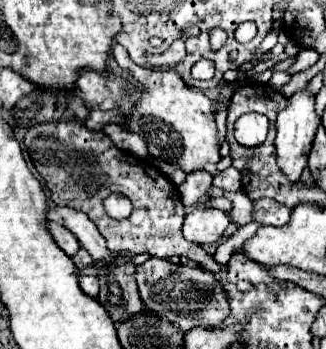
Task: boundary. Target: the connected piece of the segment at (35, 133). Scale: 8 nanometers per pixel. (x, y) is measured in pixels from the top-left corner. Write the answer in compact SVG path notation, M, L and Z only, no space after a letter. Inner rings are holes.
M49 121L33 125L25 135L25 147L37 173L45 179L51 201L55 205L83 211L97 225L113 253L121 251L137 255L149 251L153 257L161 259L179 255L197 261L203 269L213 273L225 269L225 265L217 263L213 255L205 253L197 243L191 243L181 235L185 211L179 191L167 177L161 177L163 173L151 161L141 161L135 155L117 149L109 137L89 131L81 121ZM111 191L127 195L133 203L133 213L125 221L111 219L101 211L101 203Z

